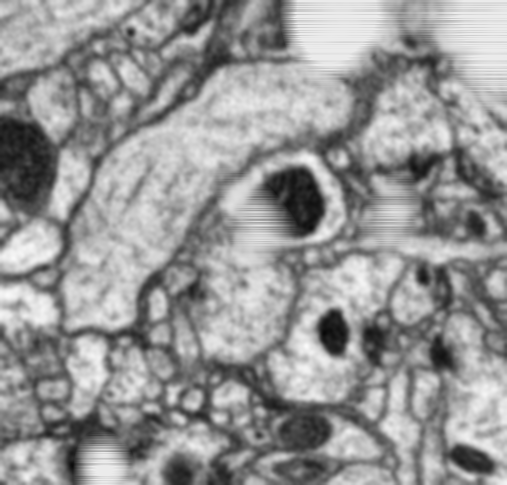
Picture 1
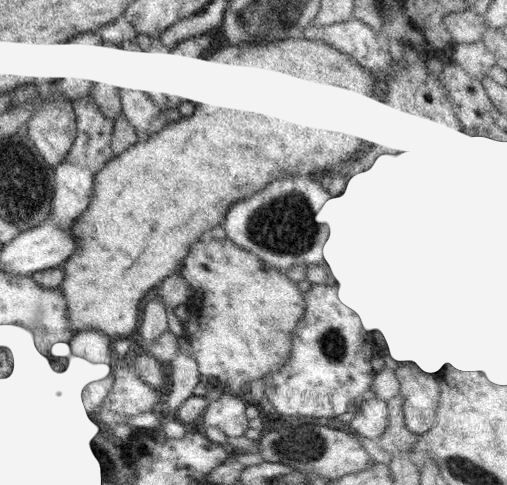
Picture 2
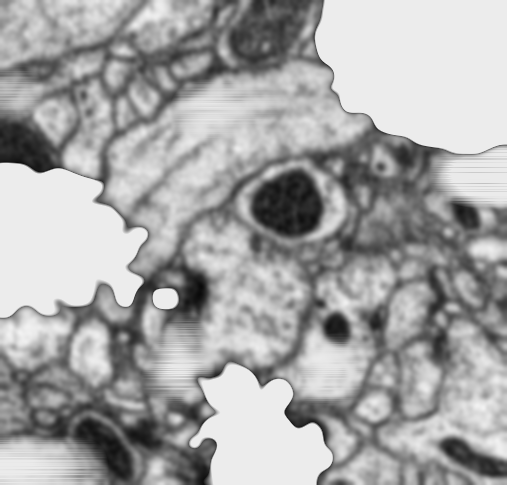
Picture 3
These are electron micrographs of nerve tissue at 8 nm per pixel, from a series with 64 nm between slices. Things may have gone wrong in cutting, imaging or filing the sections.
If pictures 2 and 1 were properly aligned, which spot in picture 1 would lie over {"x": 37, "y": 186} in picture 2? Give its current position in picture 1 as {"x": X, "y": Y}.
{"x": 40, "y": 168}

